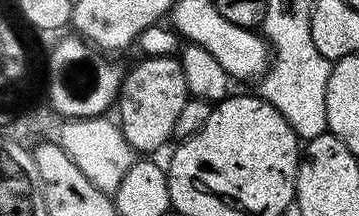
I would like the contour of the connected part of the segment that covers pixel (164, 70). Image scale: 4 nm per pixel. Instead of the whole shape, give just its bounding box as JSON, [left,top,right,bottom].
[116,58,188,154]

